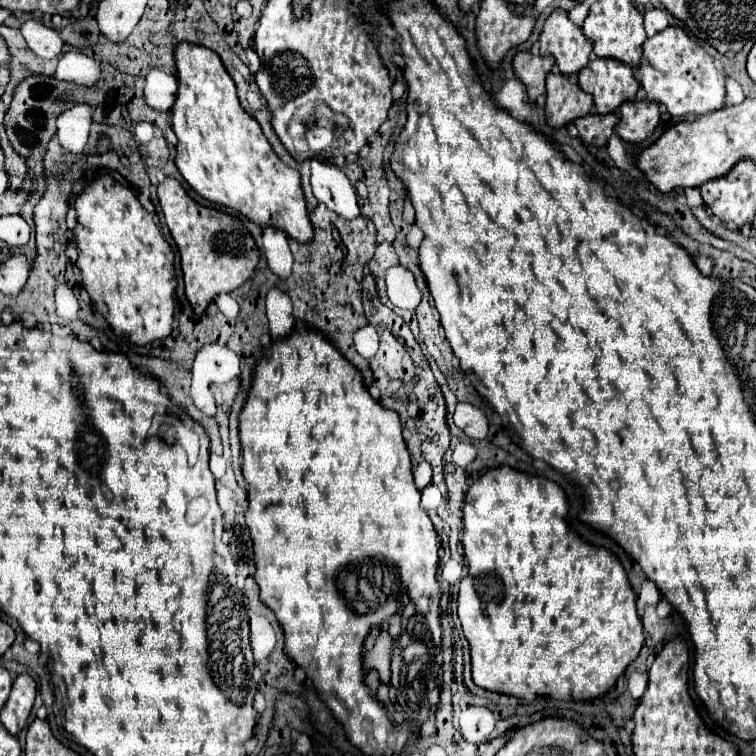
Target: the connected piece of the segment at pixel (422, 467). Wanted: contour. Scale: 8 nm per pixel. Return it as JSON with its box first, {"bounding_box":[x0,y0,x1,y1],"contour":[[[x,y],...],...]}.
{"bounding_box":[414,461,432,491],"contour":[[[426,461],[418,463],[418,467],[414,469],[414,483],[416,483],[416,487],[418,487],[420,491],[422,491],[426,485],[432,483],[432,469],[430,469],[430,465],[428,465]]]}

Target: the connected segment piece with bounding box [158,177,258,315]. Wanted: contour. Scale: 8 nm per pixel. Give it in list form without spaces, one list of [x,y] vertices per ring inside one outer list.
[[[166,177],[158,185],[158,199],[170,235],[182,257],[186,297],[194,313],[202,315],[216,295],[238,289],[252,275],[258,265],[258,247],[240,219],[198,205],[172,177]]]

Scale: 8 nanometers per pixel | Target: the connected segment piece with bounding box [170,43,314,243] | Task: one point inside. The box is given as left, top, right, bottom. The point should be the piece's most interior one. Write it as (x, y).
(222, 153)

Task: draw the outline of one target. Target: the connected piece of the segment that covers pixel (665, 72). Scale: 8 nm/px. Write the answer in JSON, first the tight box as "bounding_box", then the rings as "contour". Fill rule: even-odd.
{"bounding_box":[638,27,726,117],"contour":[[[668,27],[644,43],[644,57],[638,67],[642,75],[642,87],[648,99],[666,105],[672,117],[704,115],[724,107],[726,77],[722,69],[714,65],[714,59],[696,45],[680,27]]]}

